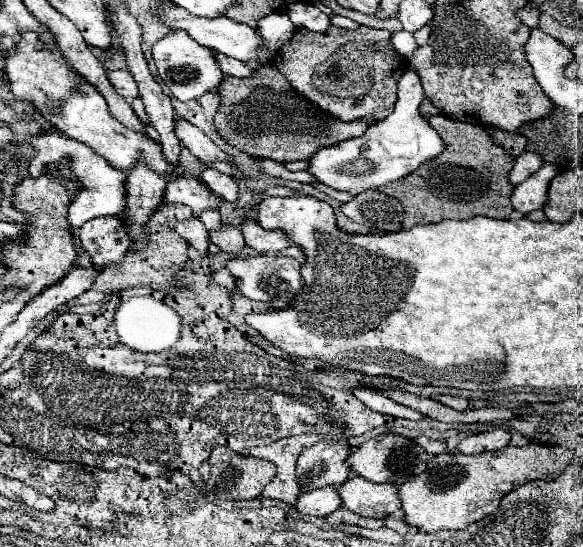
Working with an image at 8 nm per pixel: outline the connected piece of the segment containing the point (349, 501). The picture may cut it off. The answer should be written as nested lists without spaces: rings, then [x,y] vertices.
[[[350,477],[338,489],[338,495],[342,499],[342,507],[370,519],[386,519],[390,513],[400,509],[398,491],[392,483],[378,485],[360,477]]]

